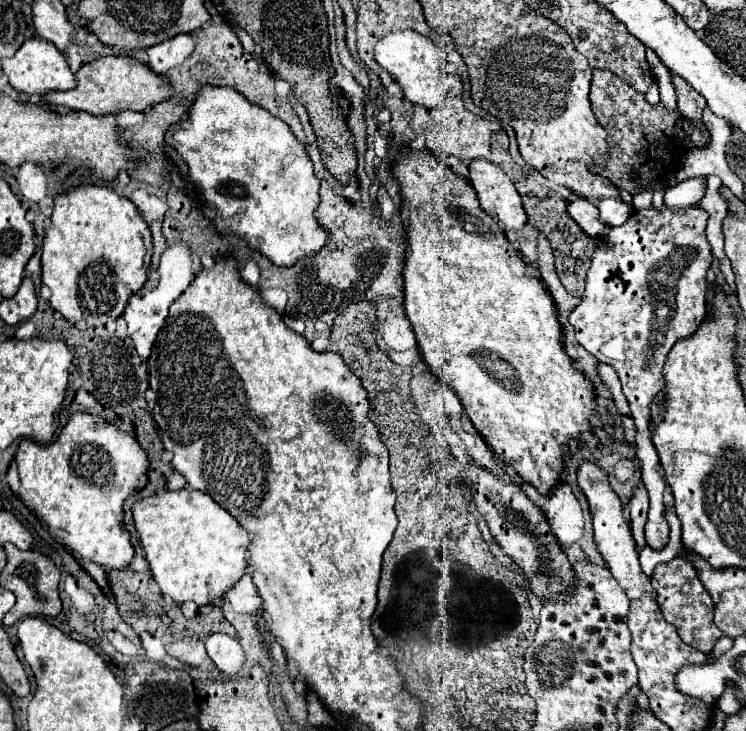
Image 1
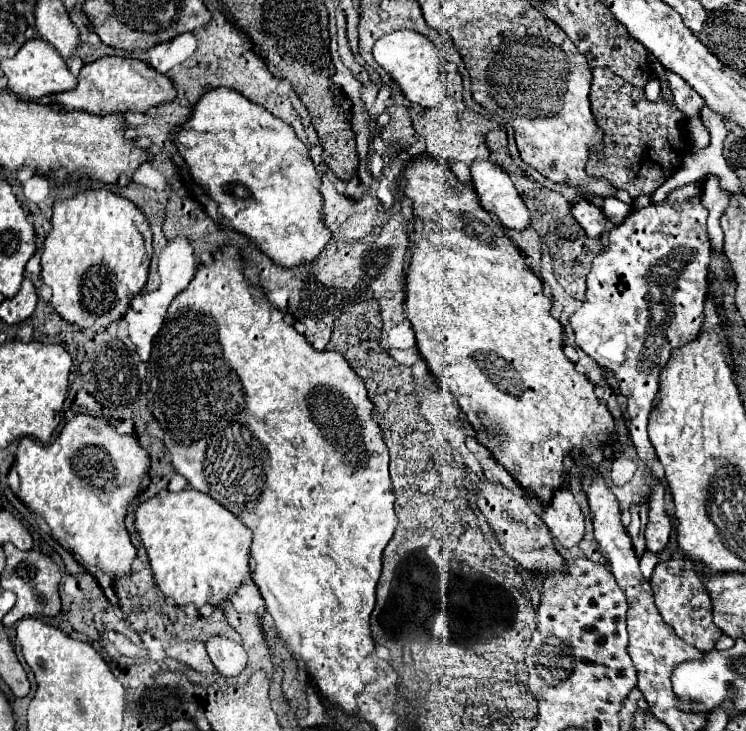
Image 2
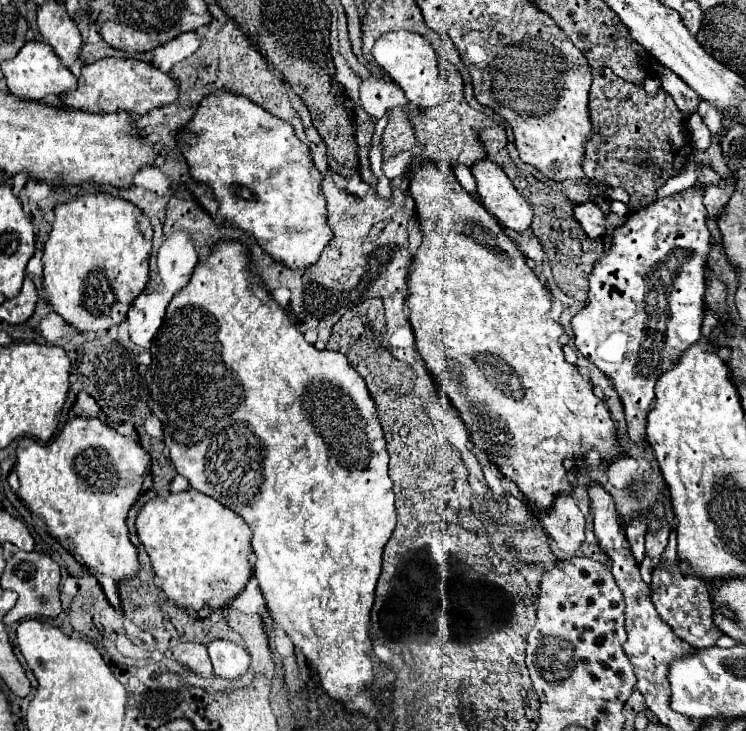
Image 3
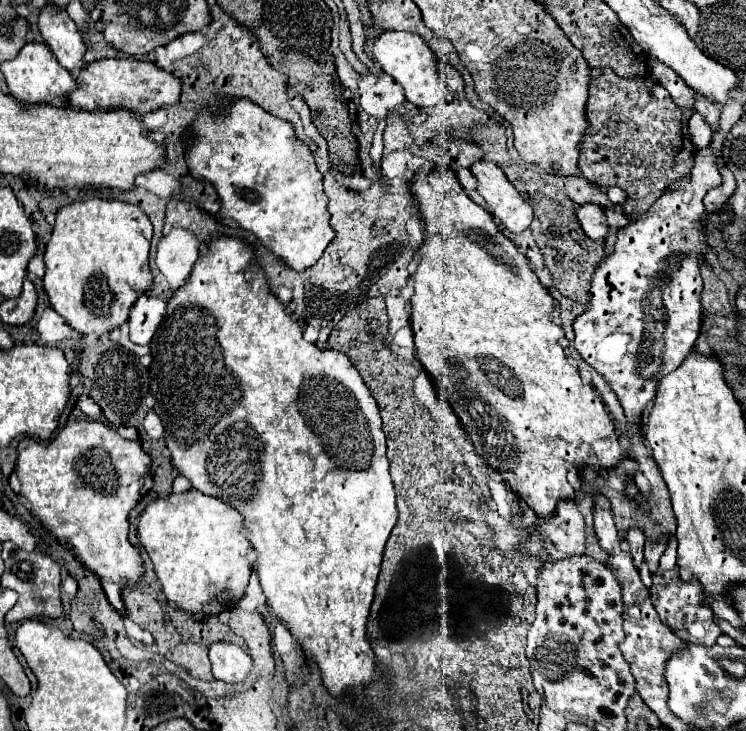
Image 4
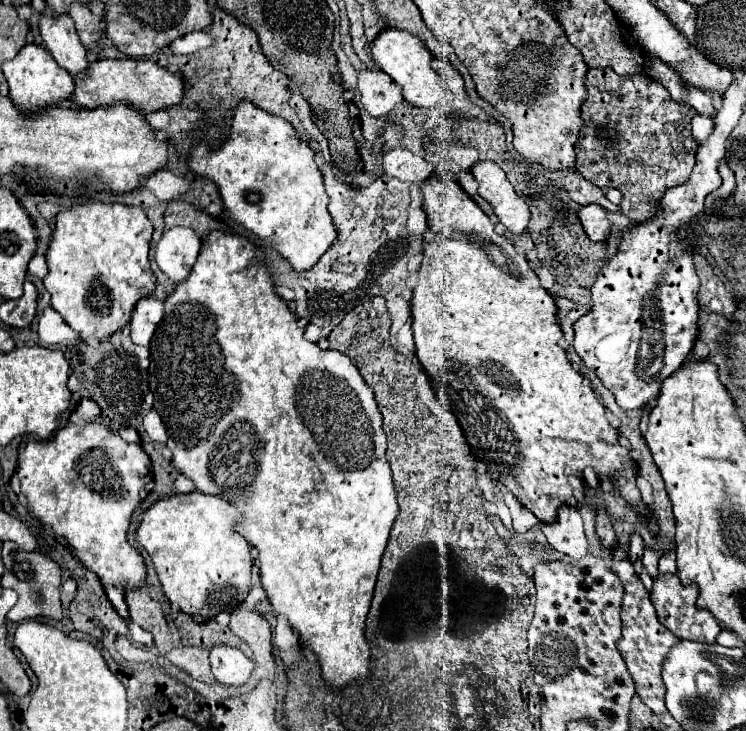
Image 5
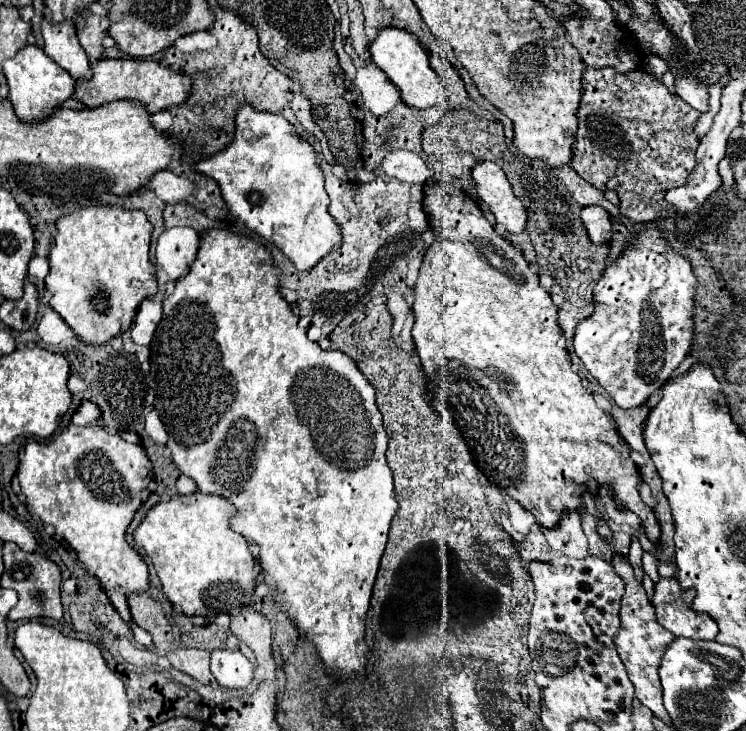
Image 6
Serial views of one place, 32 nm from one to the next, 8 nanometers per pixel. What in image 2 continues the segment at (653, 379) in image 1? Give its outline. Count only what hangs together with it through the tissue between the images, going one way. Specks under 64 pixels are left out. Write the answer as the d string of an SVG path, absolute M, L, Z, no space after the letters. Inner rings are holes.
M694 198L690 204L670 204L664 200L662 204L650 204L648 208L632 210L632 214L620 226L610 230L608 248L598 252L592 260L592 270L586 280L586 298L582 306L570 316L576 344L600 366L610 368L616 374L620 392L628 400L630 436L638 458L646 464L644 480L650 488L650 512L646 524L646 548L650 552L662 552L666 548L672 526L664 510L664 484L652 470L658 456L650 444L646 426L652 412L652 402L660 390L660 370L668 362L668 352L672 352L676 344L694 340L704 322L704 300L708 294L706 276L712 258L712 246L706 234L706 218L708 210L700 204L700 198Z

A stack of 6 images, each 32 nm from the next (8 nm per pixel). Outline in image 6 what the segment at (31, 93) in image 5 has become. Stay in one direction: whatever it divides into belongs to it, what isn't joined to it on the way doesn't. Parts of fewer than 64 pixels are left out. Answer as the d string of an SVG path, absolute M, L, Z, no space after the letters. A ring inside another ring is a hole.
M34 44L24 46L14 58L4 62L4 76L10 88L8 98L16 114L24 122L34 122L50 116L56 106L60 106L74 94L74 78L64 68L60 68L46 52L42 52L42 48Z

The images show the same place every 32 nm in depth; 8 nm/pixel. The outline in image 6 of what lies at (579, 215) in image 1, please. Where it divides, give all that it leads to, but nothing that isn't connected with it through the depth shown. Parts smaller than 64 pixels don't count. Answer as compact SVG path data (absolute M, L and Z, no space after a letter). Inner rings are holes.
M586 206L582 208L582 214L580 214L586 230L588 230L588 236L594 244L604 244L610 240L612 236L612 222L610 222L610 214L600 208L600 206Z

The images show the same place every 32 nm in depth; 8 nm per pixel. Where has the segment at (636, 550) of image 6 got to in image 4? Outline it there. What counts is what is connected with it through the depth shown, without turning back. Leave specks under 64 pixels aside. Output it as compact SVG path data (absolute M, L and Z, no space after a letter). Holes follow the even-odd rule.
M632 526L626 532L626 540L630 544L630 554L634 556L634 562L640 564L644 560L644 556L642 556L642 552L644 552L644 532L642 532L642 528Z

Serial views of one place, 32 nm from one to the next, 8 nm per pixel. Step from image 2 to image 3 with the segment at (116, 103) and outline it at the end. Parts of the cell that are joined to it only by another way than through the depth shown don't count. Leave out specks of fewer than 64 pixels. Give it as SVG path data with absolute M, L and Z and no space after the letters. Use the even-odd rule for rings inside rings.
M102 58L92 64L84 64L78 78L78 88L60 96L60 100L66 108L86 110L94 114L108 114L120 110L130 114L146 114L152 108L172 104L176 96L176 82L152 64L134 58Z

